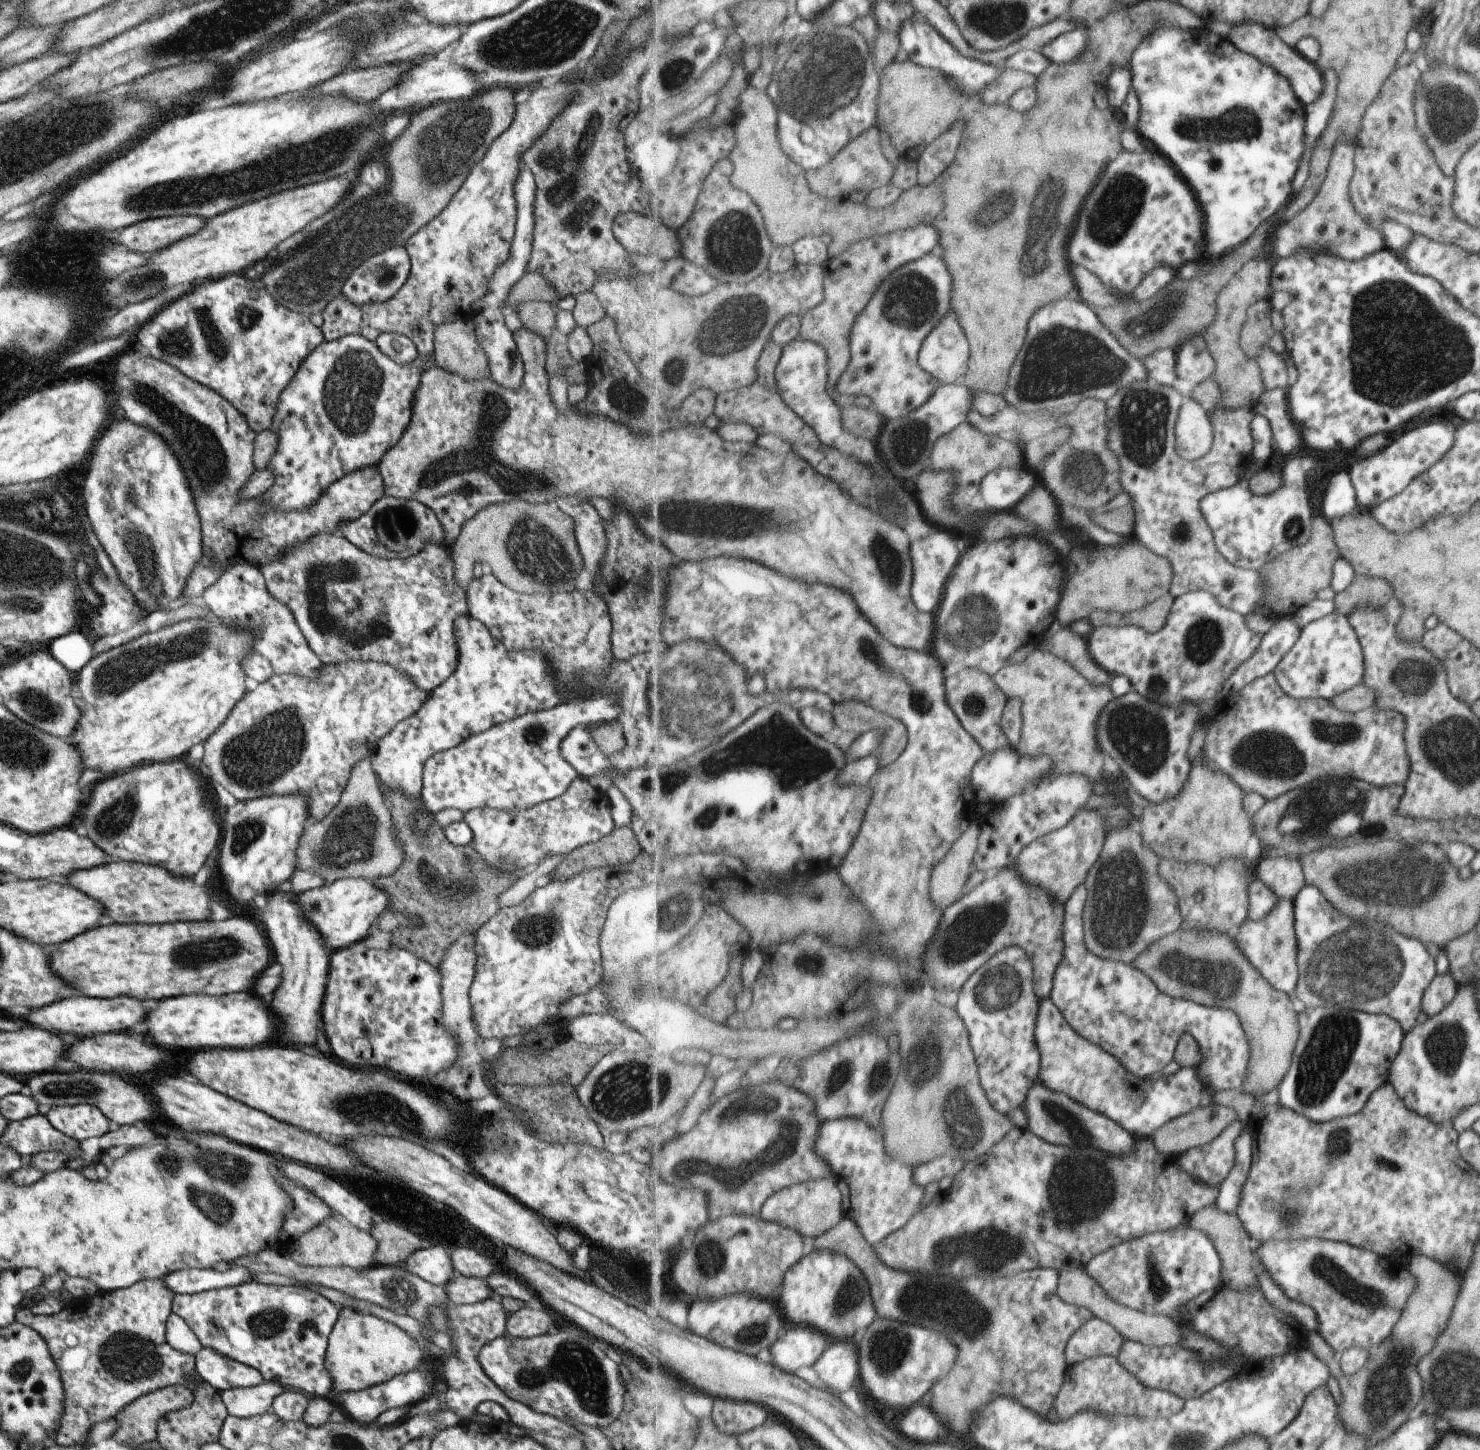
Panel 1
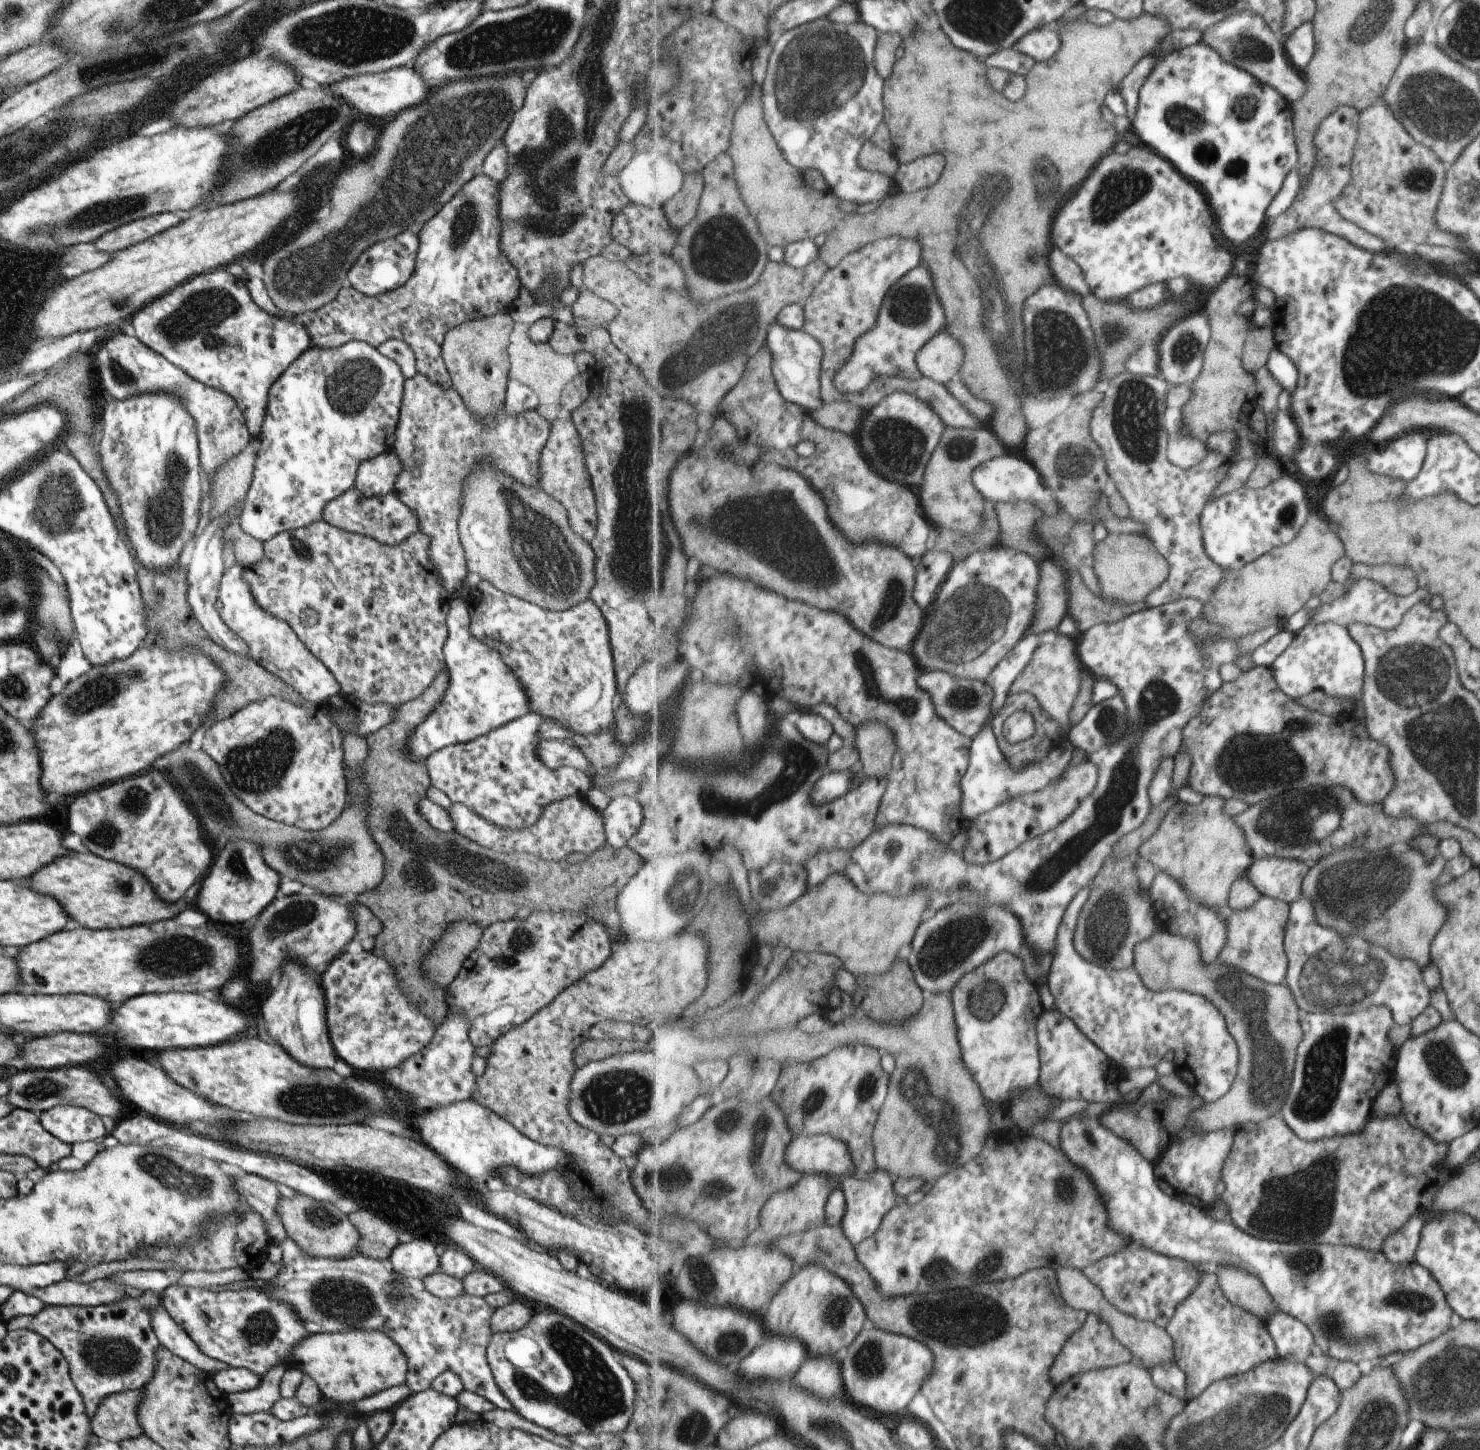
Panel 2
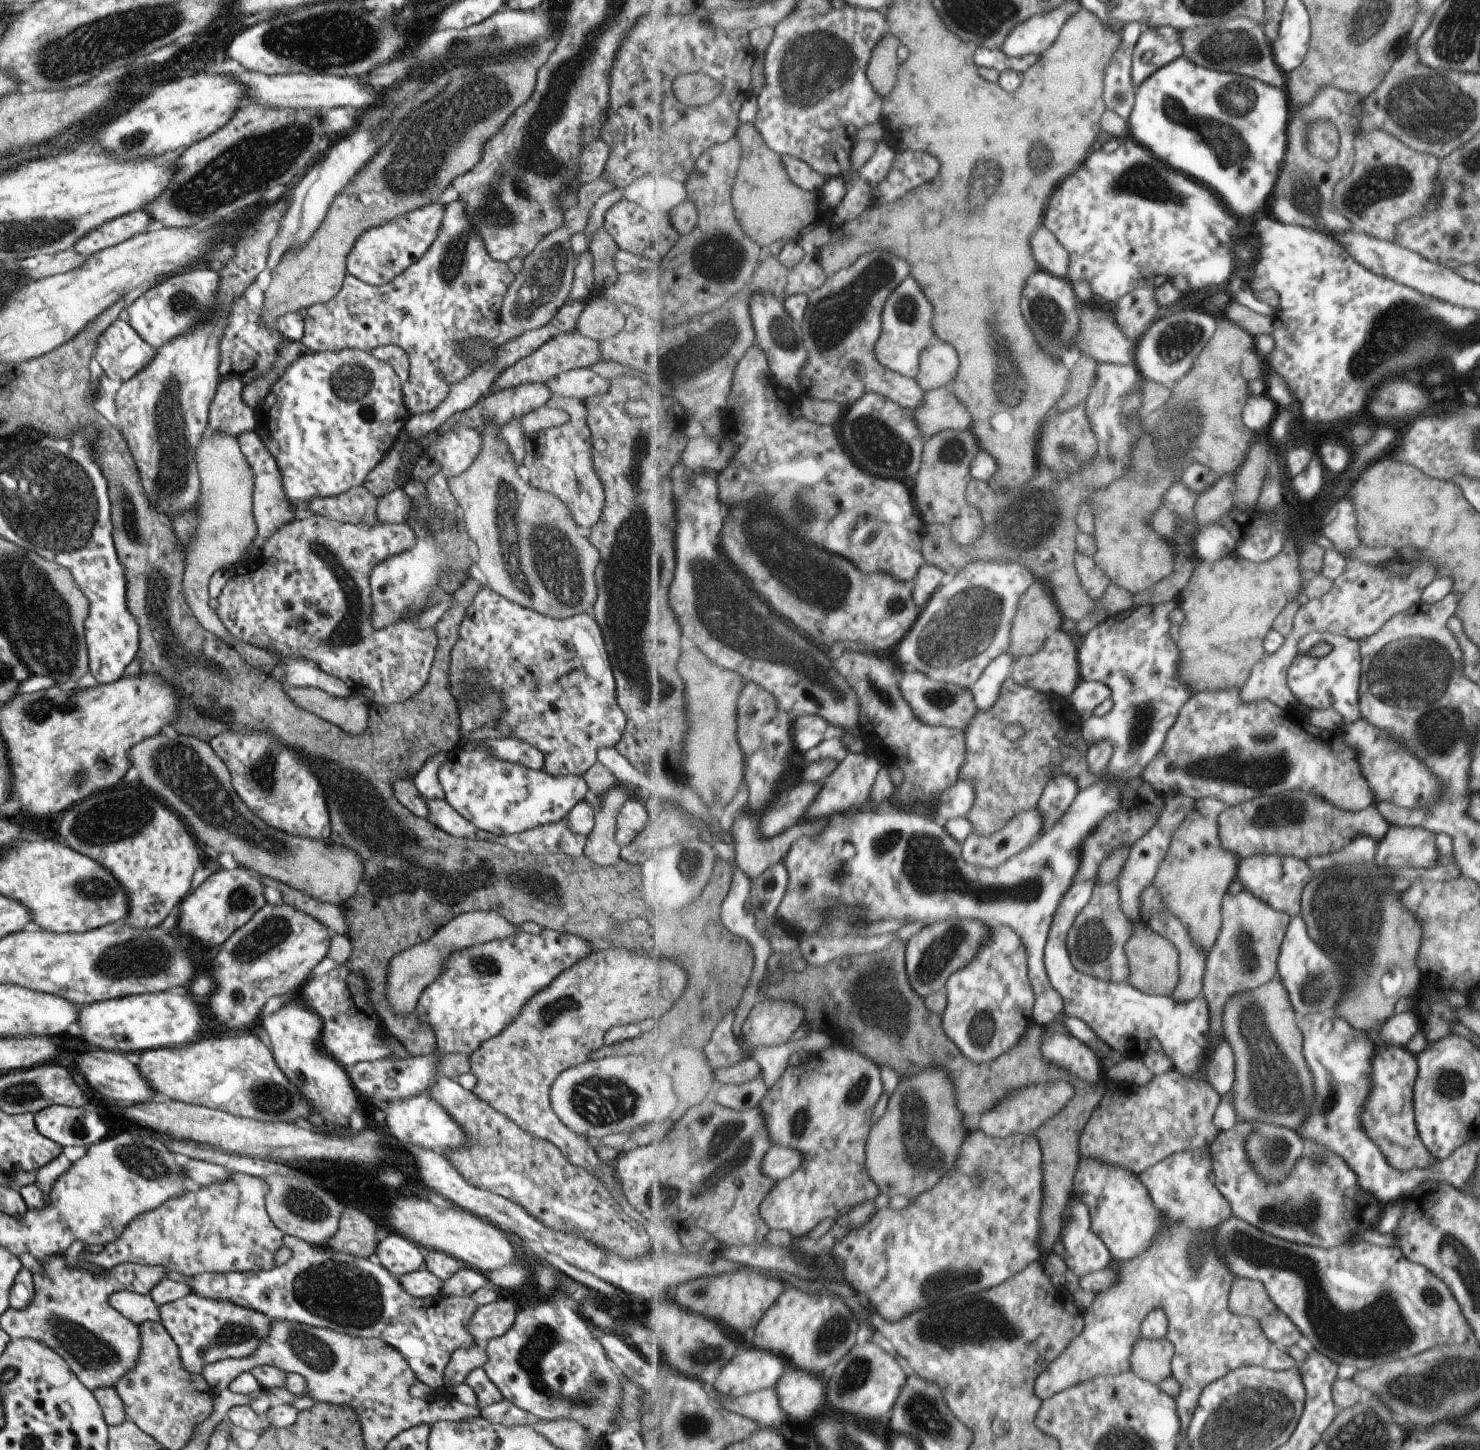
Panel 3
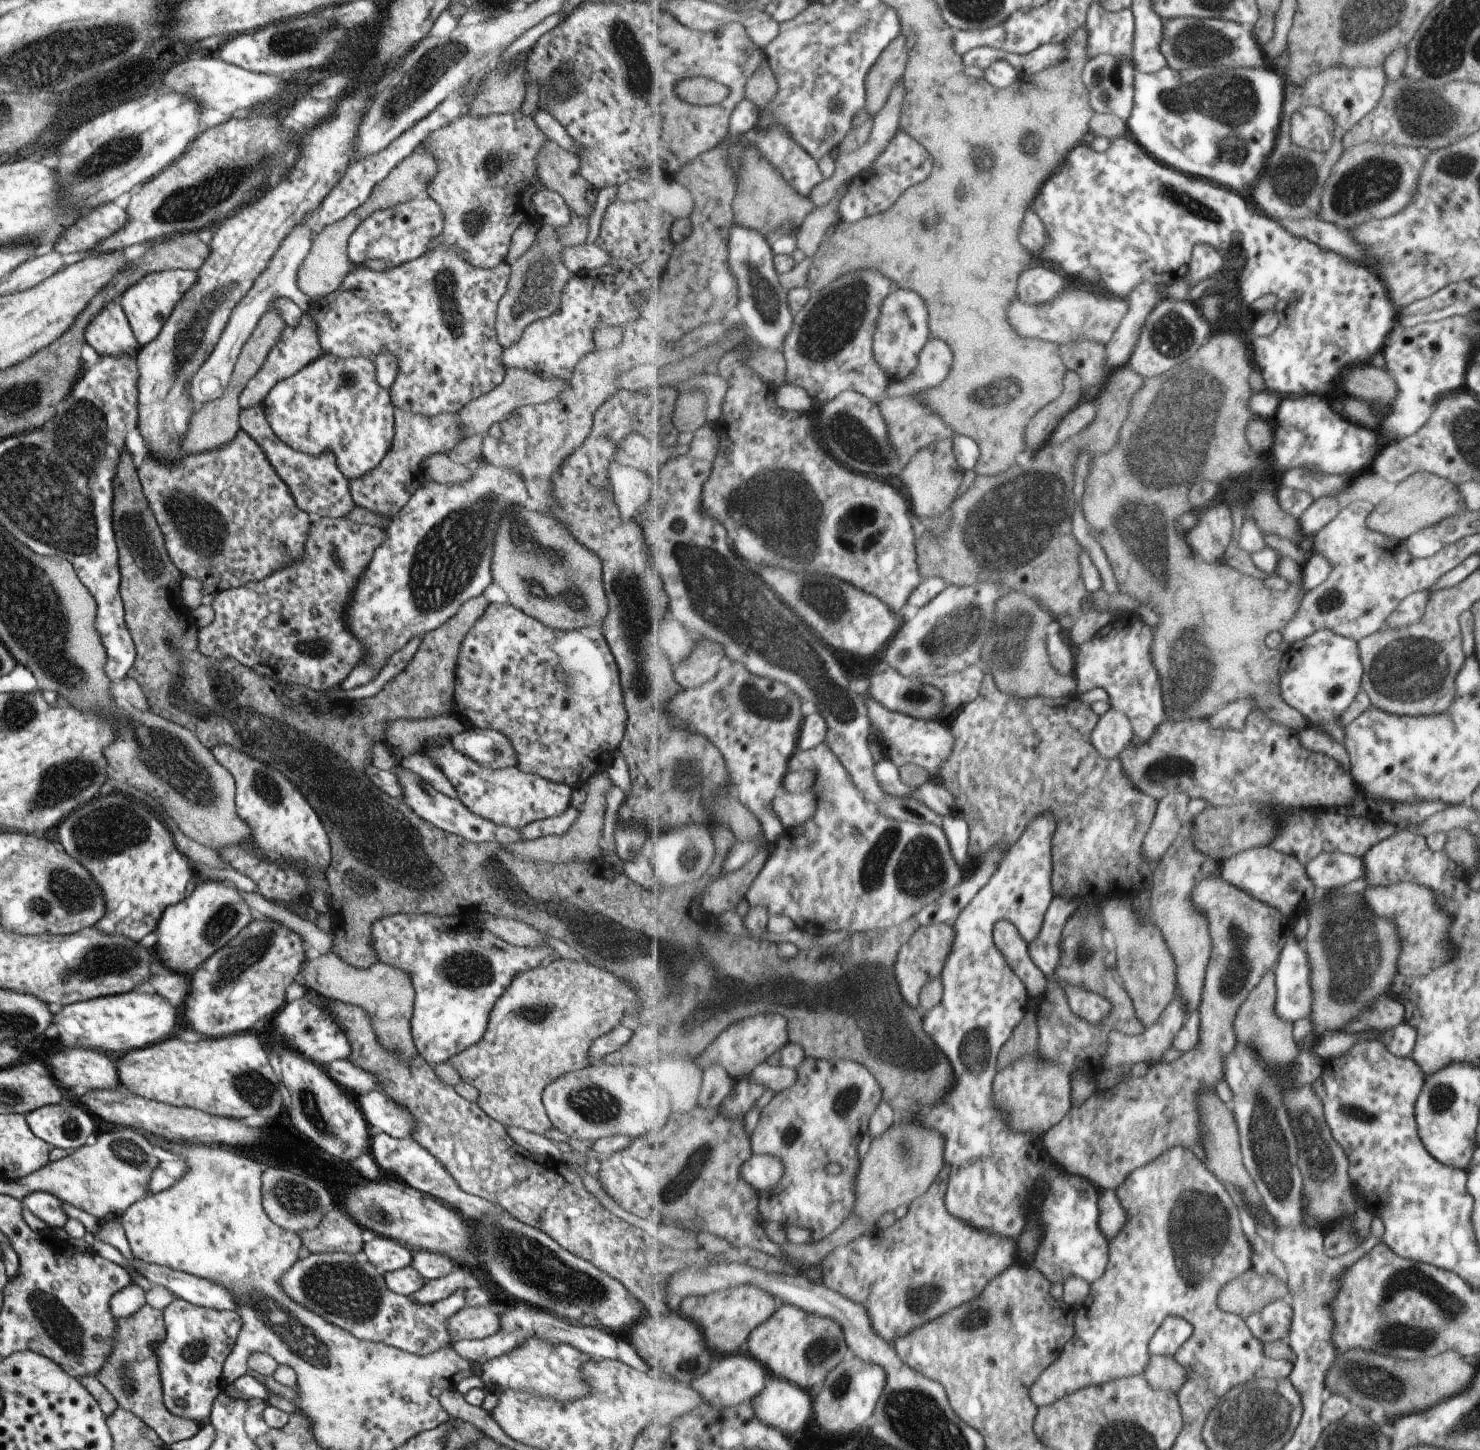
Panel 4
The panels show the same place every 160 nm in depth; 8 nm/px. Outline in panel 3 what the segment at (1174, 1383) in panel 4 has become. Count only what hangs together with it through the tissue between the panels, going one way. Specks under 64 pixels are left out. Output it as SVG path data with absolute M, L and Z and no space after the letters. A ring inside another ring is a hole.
M1142 1336L1131 1357L1132 1371L1159 1385L1176 1374L1173 1368L1176 1359L1177 1346L1169 1338L1149 1340Z

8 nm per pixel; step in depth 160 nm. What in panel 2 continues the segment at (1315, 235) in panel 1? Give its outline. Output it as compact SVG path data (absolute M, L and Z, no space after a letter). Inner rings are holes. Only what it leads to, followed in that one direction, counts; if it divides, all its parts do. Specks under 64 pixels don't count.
M1349 105L1335 107L1329 115L1319 124L1314 138L1317 149L1317 166L1311 173L1308 187L1302 187L1297 192L1291 206L1279 214L1275 219L1271 219L1267 224L1266 238L1269 241L1285 238L1293 235L1295 231L1309 227L1320 228L1325 232L1340 236L1357 248L1368 250L1369 252L1381 253L1387 249L1385 242L1373 236L1370 232L1364 231L1351 221L1341 218L1335 210L1333 200L1338 192L1345 187L1350 178L1350 164L1354 155L1354 146L1357 140L1357 112Z

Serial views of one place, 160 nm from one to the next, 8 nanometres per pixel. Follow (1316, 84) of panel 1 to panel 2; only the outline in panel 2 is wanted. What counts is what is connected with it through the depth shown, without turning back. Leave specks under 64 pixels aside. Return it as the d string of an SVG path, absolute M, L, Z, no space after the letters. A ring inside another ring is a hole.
M1239 11L1227 16L1202 32L1201 42L1214 48L1225 62L1245 69L1263 84L1275 87L1291 104L1302 99L1309 91L1309 85L1306 84L1302 71L1291 64L1280 34L1272 31L1266 20L1253 11Z

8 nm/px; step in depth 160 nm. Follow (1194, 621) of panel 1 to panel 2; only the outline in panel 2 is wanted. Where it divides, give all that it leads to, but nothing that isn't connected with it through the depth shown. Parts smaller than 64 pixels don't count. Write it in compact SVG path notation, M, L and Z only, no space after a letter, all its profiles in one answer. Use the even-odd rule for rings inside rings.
M1193 597L1180 598L1160 607L1137 611L1123 617L1120 621L1095 625L1079 635L1079 656L1085 668L1096 679L1109 678L1119 687L1120 695L1128 706L1130 731L1127 731L1124 737L1117 739L1116 743L1102 746L1089 755L1089 759L1098 764L1097 786L1079 803L1077 810L1057 828L1024 842L998 861L976 865L965 860L963 851L953 851L949 843L934 839L928 830L907 823L891 823L884 829L875 829L853 851L845 851L844 848L821 851L807 859L805 864L802 864L808 876L807 890L817 887L831 875L840 874L850 878L857 888L868 895L879 893L907 896L926 889L931 893L947 892L954 902L984 909L1001 905L1021 918L1026 932L1026 942L1038 960L1042 961L1051 955L1057 945L1058 932L1064 916L1075 895L1078 895L1083 887L1091 886L1094 878L1102 870L1102 866L1111 858L1119 840L1146 822L1152 807L1149 794L1152 778L1166 757L1175 758L1181 752L1186 724L1199 714L1207 699L1213 697L1213 694L1222 687L1224 682L1219 674L1219 668L1231 662L1236 664L1236 660L1241 655L1253 654L1254 650L1285 629L1283 625L1273 623L1244 639L1235 641L1211 639L1211 635L1207 634L1202 636L1199 642L1195 642L1193 636L1189 634L1189 622L1197 617L1204 619L1205 615L1202 601ZM1197 646L1205 650L1206 658L1199 654L1199 650L1196 650Z

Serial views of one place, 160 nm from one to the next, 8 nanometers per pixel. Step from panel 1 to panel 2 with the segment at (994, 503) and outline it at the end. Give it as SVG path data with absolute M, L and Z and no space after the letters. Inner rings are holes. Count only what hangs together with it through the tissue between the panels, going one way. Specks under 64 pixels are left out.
M1009 451L1005 455L995 457L983 463L981 467L974 472L974 483L978 491L993 502L1001 501L1022 501L1029 499L1033 501L1043 513L1058 515L1062 513L1063 508L1055 501L1055 497L1043 484L1041 476L1031 462L1023 455L1014 454Z

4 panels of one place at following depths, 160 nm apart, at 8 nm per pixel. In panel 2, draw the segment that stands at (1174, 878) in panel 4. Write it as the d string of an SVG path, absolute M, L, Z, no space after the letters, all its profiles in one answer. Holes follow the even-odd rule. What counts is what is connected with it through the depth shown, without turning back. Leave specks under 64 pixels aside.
M1211 796L1196 805L1179 801L1166 814L1161 828L1142 844L1138 855L1175 877L1193 899L1227 918L1232 912L1231 887L1250 870L1255 858L1245 830L1227 815L1225 804L1225 799Z

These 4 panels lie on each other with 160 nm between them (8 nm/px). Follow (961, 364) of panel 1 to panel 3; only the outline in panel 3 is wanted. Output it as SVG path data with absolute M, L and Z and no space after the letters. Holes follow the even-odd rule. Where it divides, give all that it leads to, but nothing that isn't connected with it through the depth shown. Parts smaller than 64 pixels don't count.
M935 336L930 345L923 349L920 356L920 371L915 380L928 391L950 384L957 376L959 356L955 348L939 336Z

